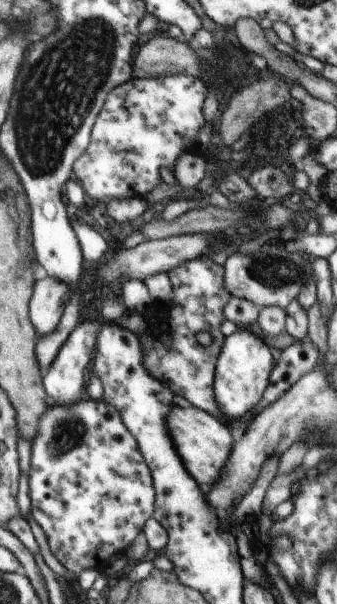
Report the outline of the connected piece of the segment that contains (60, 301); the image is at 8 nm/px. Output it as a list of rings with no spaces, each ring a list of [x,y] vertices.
[[[41,274],[33,290],[29,319],[39,338],[47,335],[59,325],[60,317],[64,314],[65,303],[69,301],[71,293],[78,293],[78,289],[69,289],[65,283]]]

